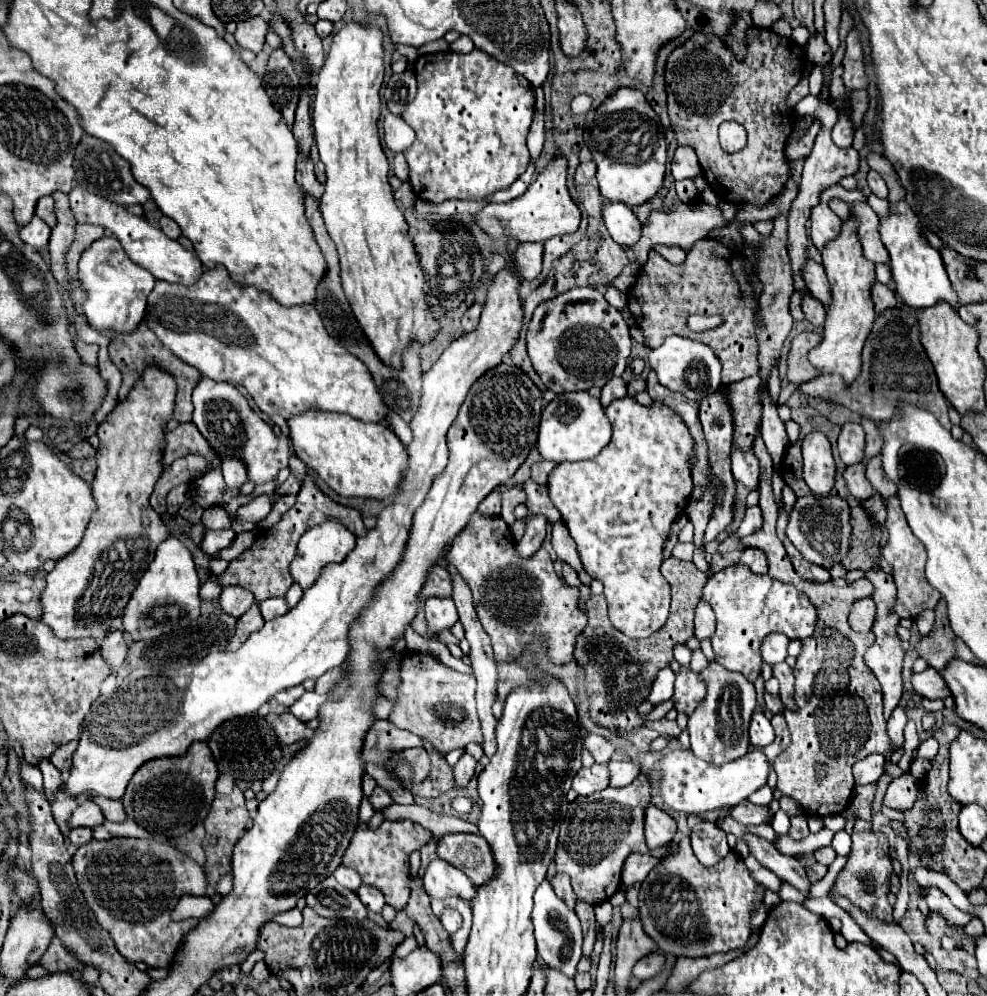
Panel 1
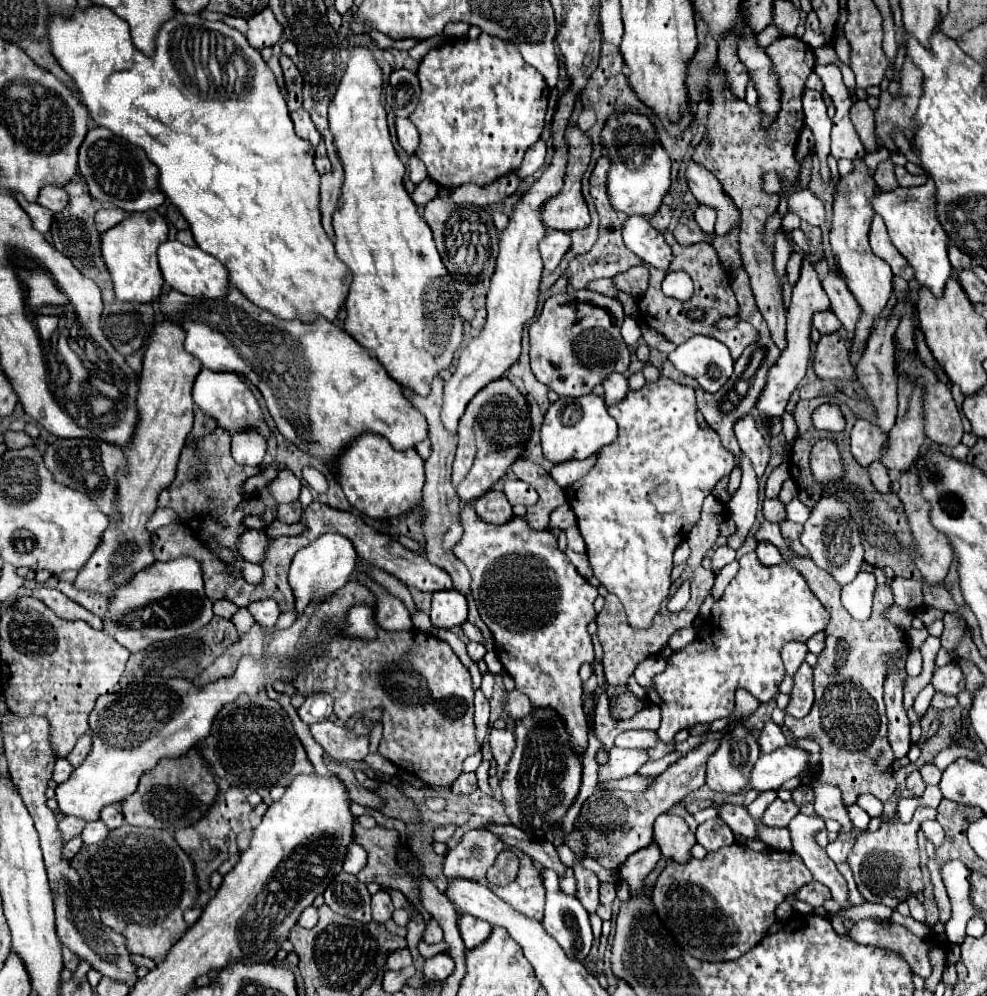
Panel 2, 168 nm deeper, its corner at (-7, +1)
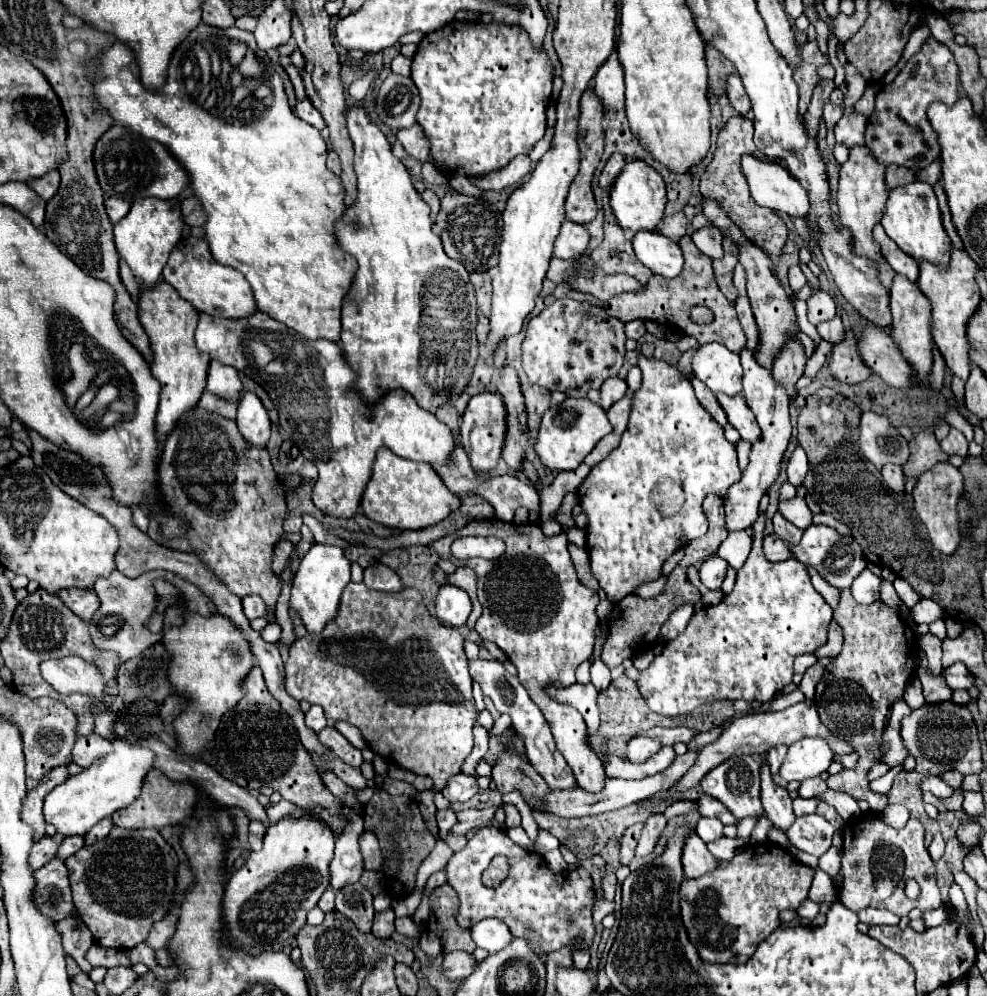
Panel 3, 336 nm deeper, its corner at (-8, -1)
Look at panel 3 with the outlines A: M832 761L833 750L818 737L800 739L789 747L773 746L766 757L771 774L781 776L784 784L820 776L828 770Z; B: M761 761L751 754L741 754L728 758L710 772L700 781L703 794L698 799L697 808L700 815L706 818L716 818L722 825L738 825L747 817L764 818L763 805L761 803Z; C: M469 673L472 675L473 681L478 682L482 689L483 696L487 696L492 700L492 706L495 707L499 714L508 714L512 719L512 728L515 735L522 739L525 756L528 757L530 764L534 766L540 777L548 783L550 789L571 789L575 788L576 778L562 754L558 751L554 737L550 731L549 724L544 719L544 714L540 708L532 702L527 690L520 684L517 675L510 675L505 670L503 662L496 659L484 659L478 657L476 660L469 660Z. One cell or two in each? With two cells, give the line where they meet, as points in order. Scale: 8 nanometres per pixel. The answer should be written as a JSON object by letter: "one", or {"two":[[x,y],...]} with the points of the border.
{"A":{"two":[[789,747],[782,760],[777,772]]},"B":{"two":[[703,794],[712,795],[737,821]]},"C":"one"}

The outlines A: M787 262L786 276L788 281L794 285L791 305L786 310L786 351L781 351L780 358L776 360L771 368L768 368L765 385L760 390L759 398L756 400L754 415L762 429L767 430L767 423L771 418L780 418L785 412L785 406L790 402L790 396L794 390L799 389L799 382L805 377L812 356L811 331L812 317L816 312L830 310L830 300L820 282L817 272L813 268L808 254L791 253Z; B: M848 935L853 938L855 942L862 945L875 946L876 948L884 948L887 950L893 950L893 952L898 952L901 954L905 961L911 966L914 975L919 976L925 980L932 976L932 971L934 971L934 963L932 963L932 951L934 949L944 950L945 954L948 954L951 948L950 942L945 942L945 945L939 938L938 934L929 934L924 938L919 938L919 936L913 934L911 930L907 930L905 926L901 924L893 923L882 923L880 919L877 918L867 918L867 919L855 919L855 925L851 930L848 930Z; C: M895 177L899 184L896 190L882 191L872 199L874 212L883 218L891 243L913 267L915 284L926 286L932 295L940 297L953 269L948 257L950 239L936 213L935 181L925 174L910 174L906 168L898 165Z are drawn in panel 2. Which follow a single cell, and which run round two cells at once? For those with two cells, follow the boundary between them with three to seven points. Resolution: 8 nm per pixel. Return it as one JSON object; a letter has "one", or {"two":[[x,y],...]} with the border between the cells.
{"A":{"two":[[804,254],[799,276],[794,284]]},"B":"one","C":{"two":[[928,178],[920,185],[899,186]]}}

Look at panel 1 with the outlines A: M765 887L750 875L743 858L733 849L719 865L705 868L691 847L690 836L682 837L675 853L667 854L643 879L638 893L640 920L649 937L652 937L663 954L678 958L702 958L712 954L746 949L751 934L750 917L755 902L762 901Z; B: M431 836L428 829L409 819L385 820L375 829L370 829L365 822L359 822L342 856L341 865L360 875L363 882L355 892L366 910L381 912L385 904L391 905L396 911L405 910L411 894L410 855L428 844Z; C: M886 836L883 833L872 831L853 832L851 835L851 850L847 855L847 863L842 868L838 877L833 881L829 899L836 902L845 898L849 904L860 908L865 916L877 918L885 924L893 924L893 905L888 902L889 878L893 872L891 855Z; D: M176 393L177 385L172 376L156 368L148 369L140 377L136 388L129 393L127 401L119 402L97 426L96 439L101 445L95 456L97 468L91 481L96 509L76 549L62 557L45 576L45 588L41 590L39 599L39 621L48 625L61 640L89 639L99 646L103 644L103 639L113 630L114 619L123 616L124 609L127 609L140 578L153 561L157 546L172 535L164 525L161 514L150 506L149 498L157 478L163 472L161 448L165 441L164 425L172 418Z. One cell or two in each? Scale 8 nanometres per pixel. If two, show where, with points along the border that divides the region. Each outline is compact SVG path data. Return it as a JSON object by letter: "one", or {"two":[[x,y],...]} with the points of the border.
{"A":"one","B":{"two":[[363,882],[375,886],[382,893],[385,903]]},"C":"one","D":"one"}

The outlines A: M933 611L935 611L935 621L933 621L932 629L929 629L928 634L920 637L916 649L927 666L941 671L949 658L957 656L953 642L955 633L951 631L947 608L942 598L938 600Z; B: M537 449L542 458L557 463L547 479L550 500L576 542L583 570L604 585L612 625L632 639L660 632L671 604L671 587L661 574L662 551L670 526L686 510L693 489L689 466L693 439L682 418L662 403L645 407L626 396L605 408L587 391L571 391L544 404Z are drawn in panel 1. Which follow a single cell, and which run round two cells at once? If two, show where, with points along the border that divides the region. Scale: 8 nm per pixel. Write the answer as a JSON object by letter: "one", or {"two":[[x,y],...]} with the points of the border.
{"A":"one","B":{"two":[[605,408],[605,415],[611,427],[609,443],[591,458],[563,461],[557,464]]}}

